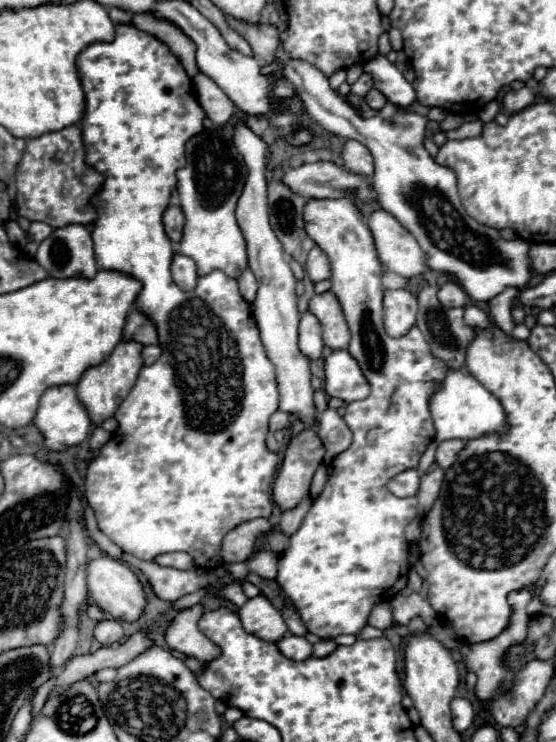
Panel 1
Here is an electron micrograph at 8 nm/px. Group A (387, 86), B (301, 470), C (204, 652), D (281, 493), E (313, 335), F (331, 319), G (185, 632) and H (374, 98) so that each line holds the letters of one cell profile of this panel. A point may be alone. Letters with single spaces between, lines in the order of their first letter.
A
B D
C G
E
F
H

